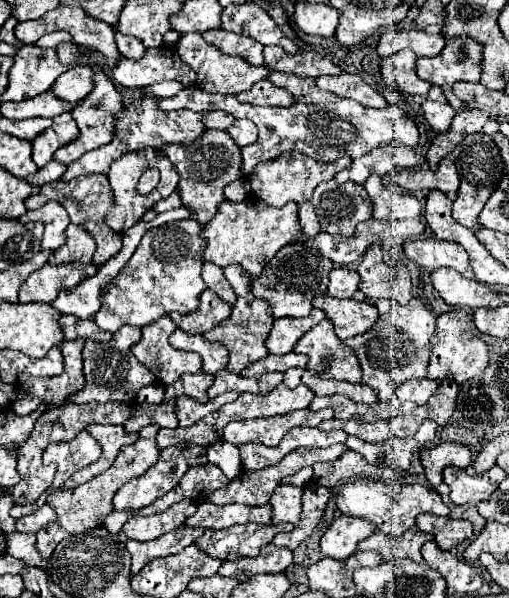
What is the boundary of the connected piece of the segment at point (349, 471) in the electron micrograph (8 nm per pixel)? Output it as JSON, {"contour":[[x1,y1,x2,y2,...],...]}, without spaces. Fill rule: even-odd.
{"contour":[[347,450,339,460,335,462,323,462,313,464,313,480,325,488,333,488,337,482,351,482,357,478,373,478,381,480,383,472,377,466,371,466,359,452]]}

